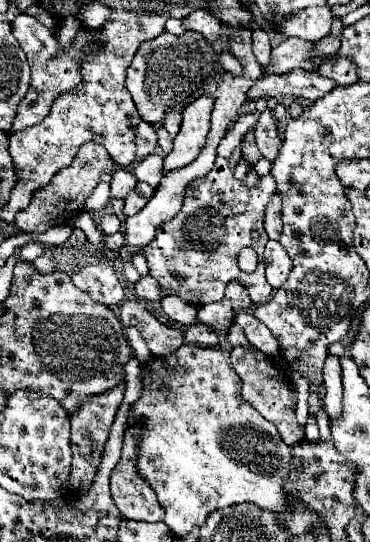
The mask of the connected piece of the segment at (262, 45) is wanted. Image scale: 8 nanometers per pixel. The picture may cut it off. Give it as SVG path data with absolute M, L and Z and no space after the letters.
M257 28L253 30L253 54L261 66L267 66L269 62L269 52L271 52L271 38L265 30Z

